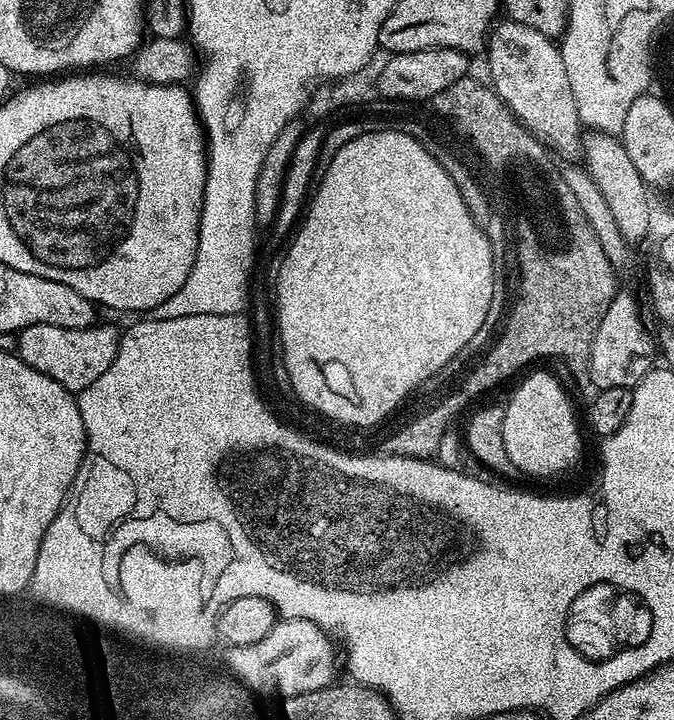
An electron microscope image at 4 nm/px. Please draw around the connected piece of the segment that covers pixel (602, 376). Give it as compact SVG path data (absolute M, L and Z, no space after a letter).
M624 290L617 291L606 314L602 314L602 322L598 322L598 330L590 346L588 373L592 379L592 388L635 388L638 382L642 382L644 375L652 371L652 355L655 357L657 352L657 341L648 333L635 298Z

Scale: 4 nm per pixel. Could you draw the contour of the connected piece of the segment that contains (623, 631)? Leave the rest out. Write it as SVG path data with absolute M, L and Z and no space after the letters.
M593 580L592 584L586 583L582 593L568 598L565 609L568 624L560 624L560 640L564 640L564 648L568 648L576 660L584 660L584 664L592 664L592 668L612 664L612 660L624 656L624 652L636 652L656 636L654 612L650 604L646 604L646 595L638 591L626 600L616 594L614 582L604 584L602 580Z

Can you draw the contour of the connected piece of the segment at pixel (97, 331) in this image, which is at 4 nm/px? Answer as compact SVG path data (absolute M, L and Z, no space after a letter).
M97 322L91 328L70 330L62 326L35 324L21 328L16 341L16 352L26 366L54 378L68 392L79 394L90 386L90 382L102 378L106 370L110 370L110 362L114 362L114 354L118 354L121 333L115 332L108 324Z

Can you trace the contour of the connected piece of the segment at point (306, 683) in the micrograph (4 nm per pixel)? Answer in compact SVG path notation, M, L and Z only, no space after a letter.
M280 618L277 619L276 624L270 630L270 634L266 634L266 638L261 638L259 642L254 642L250 646L238 646L237 648L229 647L228 651L228 668L227 671L231 673L236 680L241 682L245 689L249 693L255 694L255 692L261 692L264 696L276 696L283 698L286 696L293 696L294 694L306 694L310 690L322 690L327 688L329 684L333 683L337 679L336 676L336 656L338 660L338 652L332 649L332 644L334 645L334 640L329 633L325 632L323 628L319 628L314 622L307 620L306 618L290 618L289 620Z

